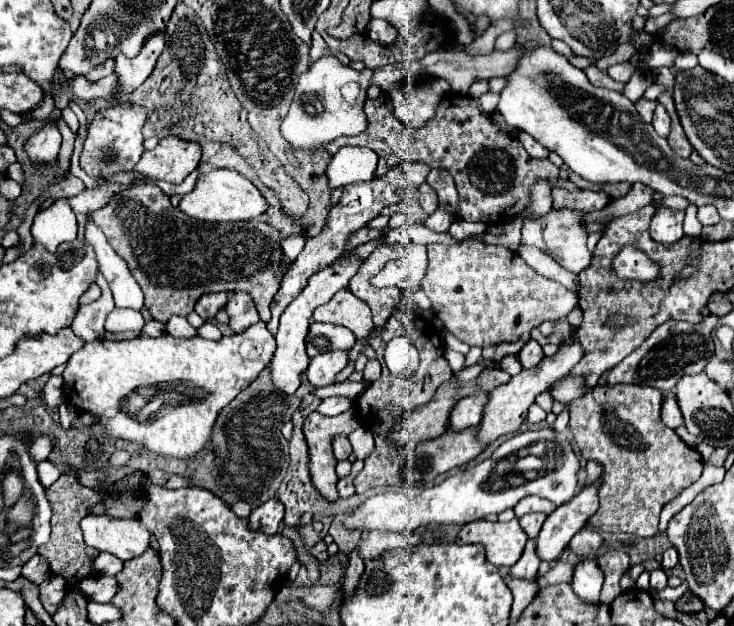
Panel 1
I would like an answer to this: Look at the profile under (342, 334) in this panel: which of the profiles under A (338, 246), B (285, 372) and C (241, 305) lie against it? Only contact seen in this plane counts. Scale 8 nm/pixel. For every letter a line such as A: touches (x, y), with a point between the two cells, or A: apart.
A: apart
B: touches (305, 341)
C: apart

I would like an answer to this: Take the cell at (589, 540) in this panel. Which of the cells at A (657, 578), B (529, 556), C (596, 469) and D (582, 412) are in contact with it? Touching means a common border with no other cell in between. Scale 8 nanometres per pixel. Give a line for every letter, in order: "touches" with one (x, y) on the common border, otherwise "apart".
A: apart
B: apart
C: apart
D: touches (592, 528)

